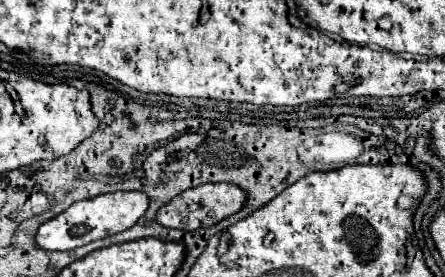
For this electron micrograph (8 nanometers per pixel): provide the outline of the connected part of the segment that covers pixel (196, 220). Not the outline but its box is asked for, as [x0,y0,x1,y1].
[158,182,246,230]

